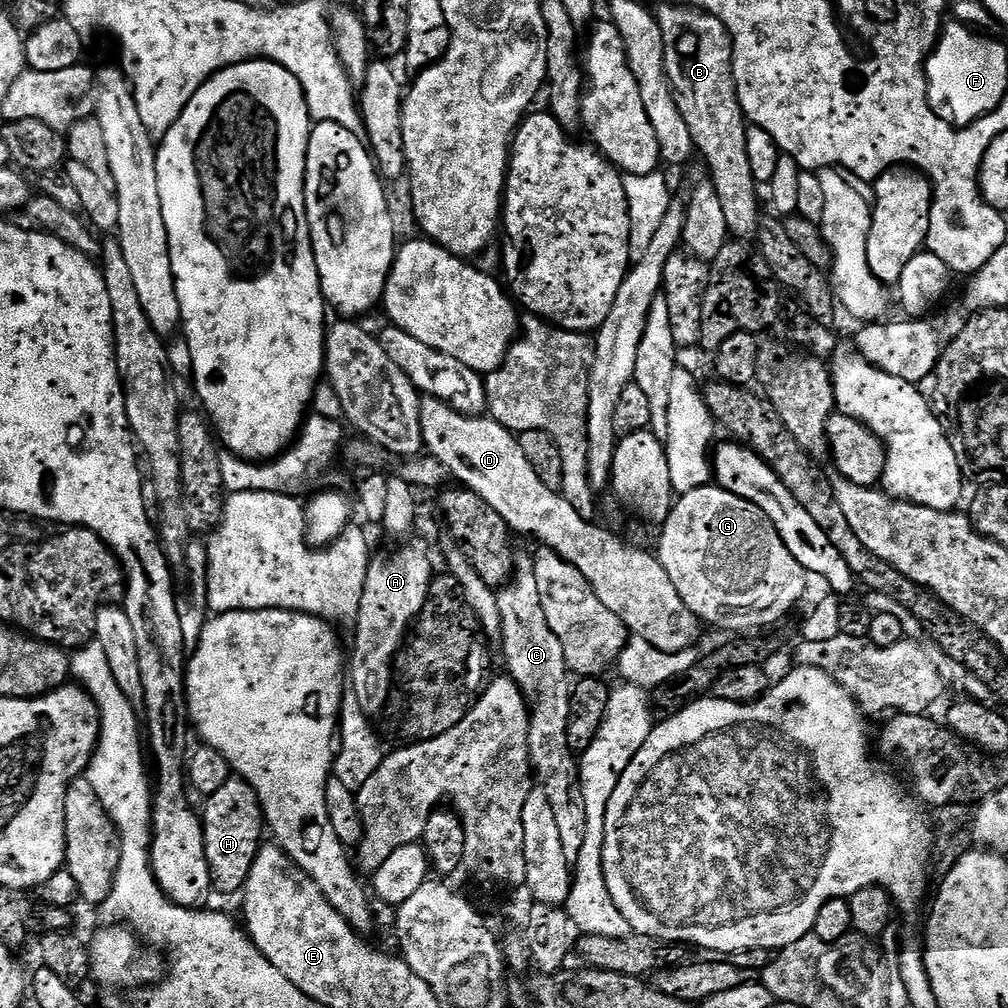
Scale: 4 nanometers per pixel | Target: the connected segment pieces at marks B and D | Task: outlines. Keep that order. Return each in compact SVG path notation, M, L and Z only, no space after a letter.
M664 4L654 12L662 30L668 86L672 89L678 114L682 114L686 126L690 126L693 149L704 155L712 171L710 182L722 202L729 237L752 242L760 229L762 213L760 200L756 197L758 185L750 170L750 157L746 154L746 134L750 124L740 105L736 75L732 69L734 41L728 27L718 17L684 4Z
M424 396L421 399L420 417L427 455L435 463L437 460L456 479L453 481L478 494L478 498L490 502L490 506L494 506L494 510L502 514L502 518L513 533L521 532L524 536L533 536L534 539L541 540L539 543L543 547L551 548L565 562L573 564L582 574L582 578L590 582L602 606L618 614L618 618L628 627L632 636L645 639L658 650L666 652L686 650L697 643L695 640L700 636L702 622L688 609L686 602L682 602L678 590L674 590L674 582L670 582L670 574L666 574L659 559L653 553L651 556L650 553L627 544L627 539L608 532L599 523L582 518L582 514L578 514L578 510L574 510L574 506L566 502L564 495L550 490L550 486L546 486L546 482L542 482L542 478L534 474L534 466L527 461L520 439L515 433L487 415L464 416L460 412L455 412L448 404L443 404L441 400L436 400L432 396Z

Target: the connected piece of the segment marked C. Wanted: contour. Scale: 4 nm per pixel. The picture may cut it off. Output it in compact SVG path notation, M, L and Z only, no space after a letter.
M517 555L516 571L510 582L498 592L498 610L502 614L502 645L504 644L504 660L508 663L507 675L520 687L525 700L530 705L528 717L528 745L532 755L532 764L538 775L541 787L550 798L550 806L554 809L558 830L561 831L562 850L566 850L568 863L575 866L582 854L582 842L586 842L586 798L582 794L580 766L577 753L570 750L568 727L570 726L570 702L572 701L573 681L568 681L570 669L566 662L566 654L562 654L562 642L558 642L558 634L550 630L550 622L546 622L546 610L542 610L542 598L538 594L538 578L534 578L533 557Z

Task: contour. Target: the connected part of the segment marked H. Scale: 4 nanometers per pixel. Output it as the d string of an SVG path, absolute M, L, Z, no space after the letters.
M233 778L203 803L204 849L210 866L211 891L221 892L224 896L243 893L246 878L250 878L250 866L254 866L254 858L265 839L264 832L266 836L264 808L258 794L246 781Z

